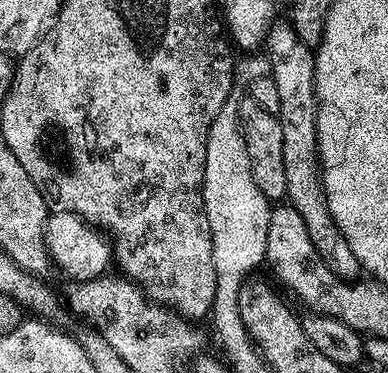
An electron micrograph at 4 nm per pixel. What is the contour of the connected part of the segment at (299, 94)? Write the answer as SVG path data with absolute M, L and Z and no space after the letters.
M273 21L266 35L266 57L268 68L274 84L278 84L278 115L282 124L282 161L286 163L286 202L294 207L298 216L302 216L302 224L306 224L306 232L310 236L310 244L314 244L314 252L344 282L351 284L361 281L362 271L358 256L350 244L346 244L346 236L334 224L330 216L330 208L324 199L324 182L320 179L320 153L316 139L316 85L314 84L314 68L316 56L313 47L302 44L298 40L298 32L294 32L291 21Z

